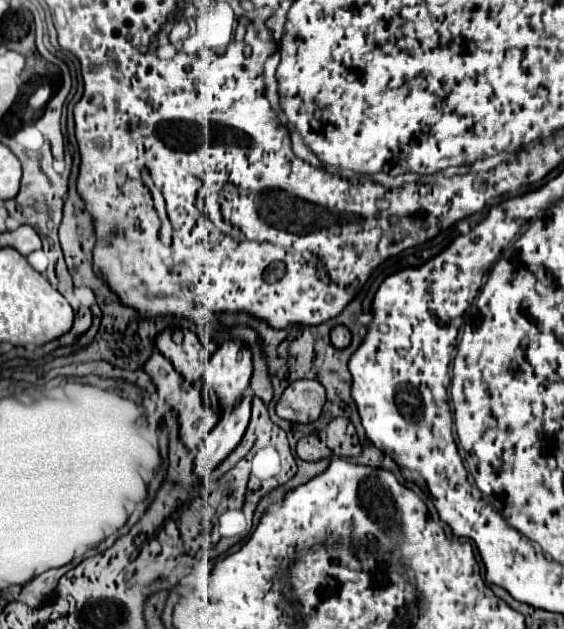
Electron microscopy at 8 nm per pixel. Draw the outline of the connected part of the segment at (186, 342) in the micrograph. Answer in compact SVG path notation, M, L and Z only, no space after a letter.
M185 329L181 343L175 343L173 333L165 331L157 339L157 349L173 363L175 371L179 371L179 375L183 375L185 381L189 383L203 381L209 355L193 331Z

